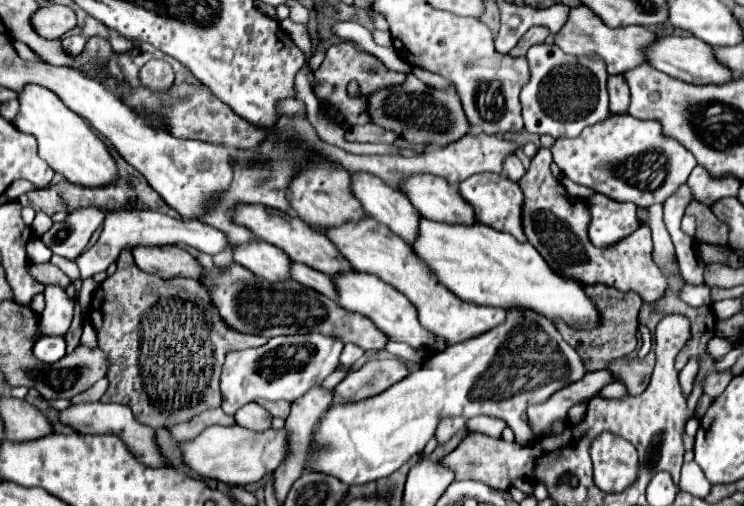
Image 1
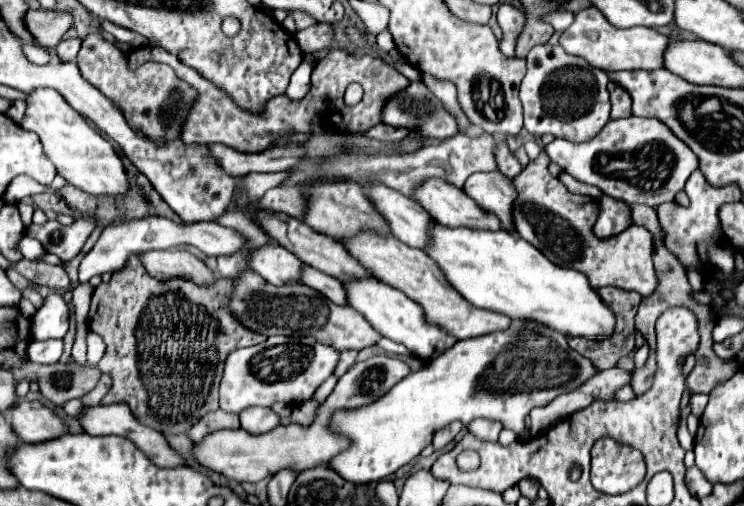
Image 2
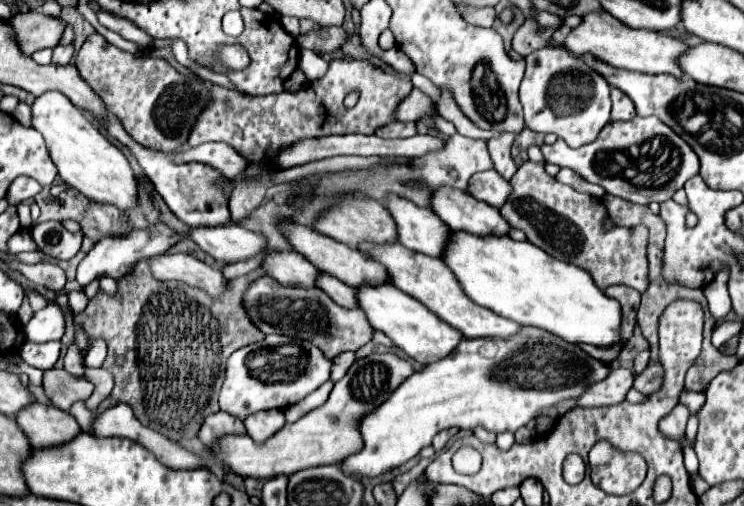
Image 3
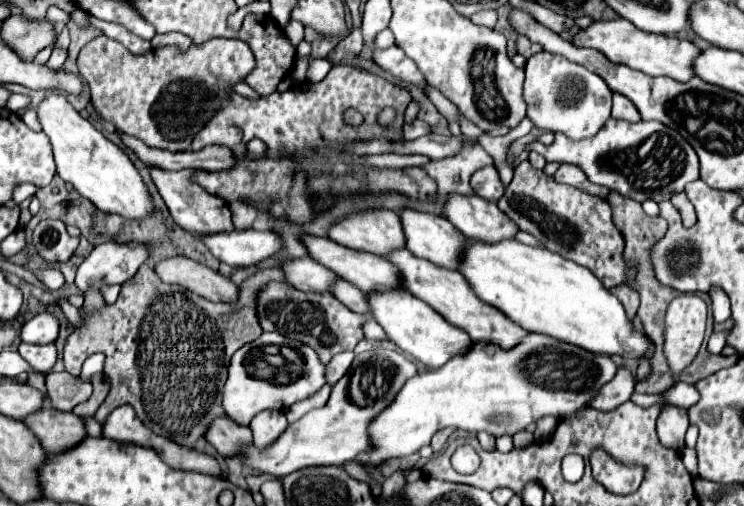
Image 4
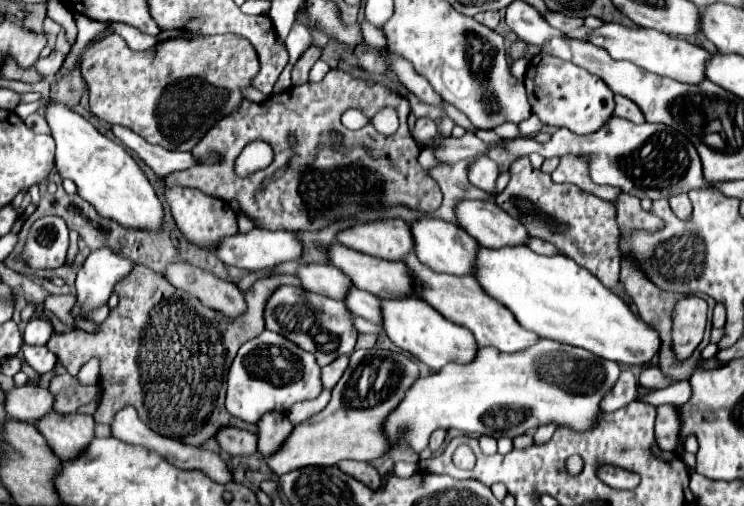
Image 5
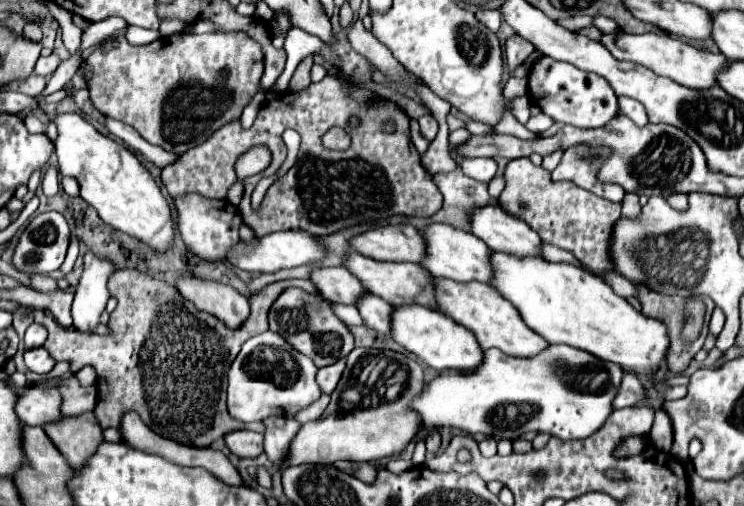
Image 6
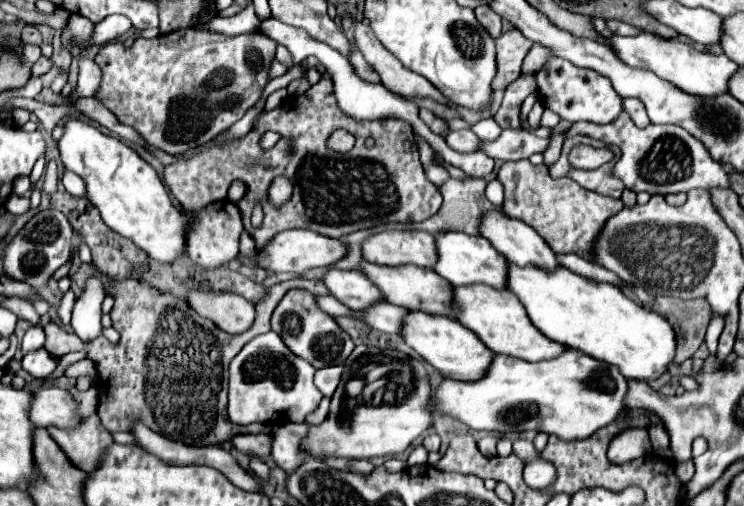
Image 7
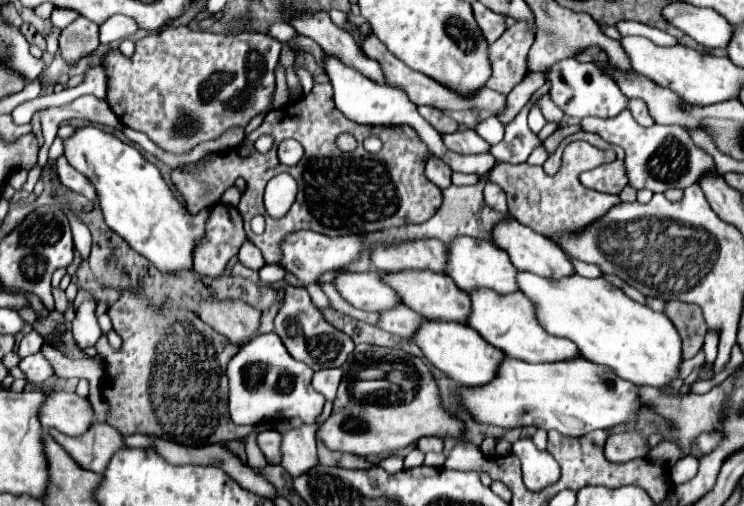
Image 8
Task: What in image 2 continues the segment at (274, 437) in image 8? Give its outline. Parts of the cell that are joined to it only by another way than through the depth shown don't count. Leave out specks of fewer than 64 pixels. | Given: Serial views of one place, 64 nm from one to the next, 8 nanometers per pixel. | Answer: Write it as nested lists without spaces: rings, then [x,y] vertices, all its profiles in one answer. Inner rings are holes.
[[[216,410],[216,412],[208,412],[204,414],[188,432],[186,436],[192,440],[192,442],[200,442],[202,436],[206,436],[208,432],[214,432],[214,430],[224,430],[224,428],[238,428],[240,422],[238,422],[238,416],[236,414],[228,414],[224,410]]]

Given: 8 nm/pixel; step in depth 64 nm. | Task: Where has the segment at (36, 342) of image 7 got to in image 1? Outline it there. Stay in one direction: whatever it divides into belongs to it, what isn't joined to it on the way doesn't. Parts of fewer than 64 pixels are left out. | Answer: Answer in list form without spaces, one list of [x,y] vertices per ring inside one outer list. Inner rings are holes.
[[[56,284],[46,286],[44,296],[46,296],[46,308],[40,314],[42,334],[46,336],[66,334],[72,322],[72,314],[74,314],[74,300],[68,298],[66,290]]]

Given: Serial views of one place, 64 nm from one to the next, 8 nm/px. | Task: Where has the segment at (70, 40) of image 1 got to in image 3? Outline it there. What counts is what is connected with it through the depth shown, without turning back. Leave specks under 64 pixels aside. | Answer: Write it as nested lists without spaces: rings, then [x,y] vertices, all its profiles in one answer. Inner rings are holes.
[[[58,44],[58,46],[54,48],[52,62],[54,62],[54,64],[70,64],[72,56],[74,56],[74,46],[72,46],[72,44],[66,44],[66,46]]]

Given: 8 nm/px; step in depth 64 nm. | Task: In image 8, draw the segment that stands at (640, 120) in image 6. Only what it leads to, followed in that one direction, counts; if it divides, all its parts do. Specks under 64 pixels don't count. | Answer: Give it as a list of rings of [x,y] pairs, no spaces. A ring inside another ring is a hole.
[[[628,100],[628,110],[632,112],[634,120],[640,126],[652,126],[654,124],[654,120],[652,120],[652,116],[648,116],[648,108],[642,100]]]

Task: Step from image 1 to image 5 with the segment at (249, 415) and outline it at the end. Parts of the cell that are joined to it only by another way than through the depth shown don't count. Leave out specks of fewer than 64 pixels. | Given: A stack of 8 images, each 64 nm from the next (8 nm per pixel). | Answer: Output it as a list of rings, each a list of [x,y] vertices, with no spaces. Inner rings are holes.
[[[268,412],[264,416],[260,416],[258,424],[258,452],[262,456],[270,456],[276,448],[280,448],[280,444],[284,442],[284,436],[288,436],[288,432],[292,432],[292,424],[286,418],[286,414],[282,412]]]

